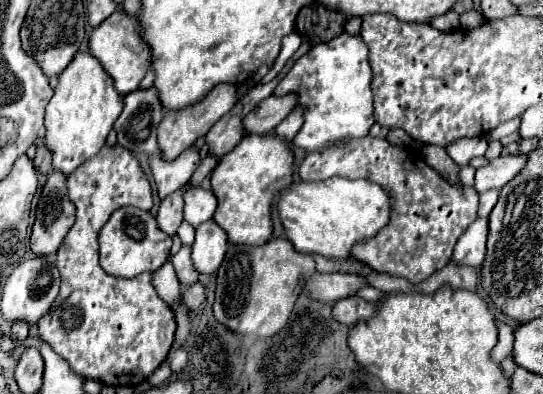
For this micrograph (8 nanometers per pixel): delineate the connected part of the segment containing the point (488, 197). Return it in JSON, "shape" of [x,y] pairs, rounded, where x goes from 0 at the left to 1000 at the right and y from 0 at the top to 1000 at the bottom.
{"shape":[[[895,485],[884,490],[884,525],[880,525],[880,551],[899,551],[902,536],[910,530],[917,510],[917,485]]]}

